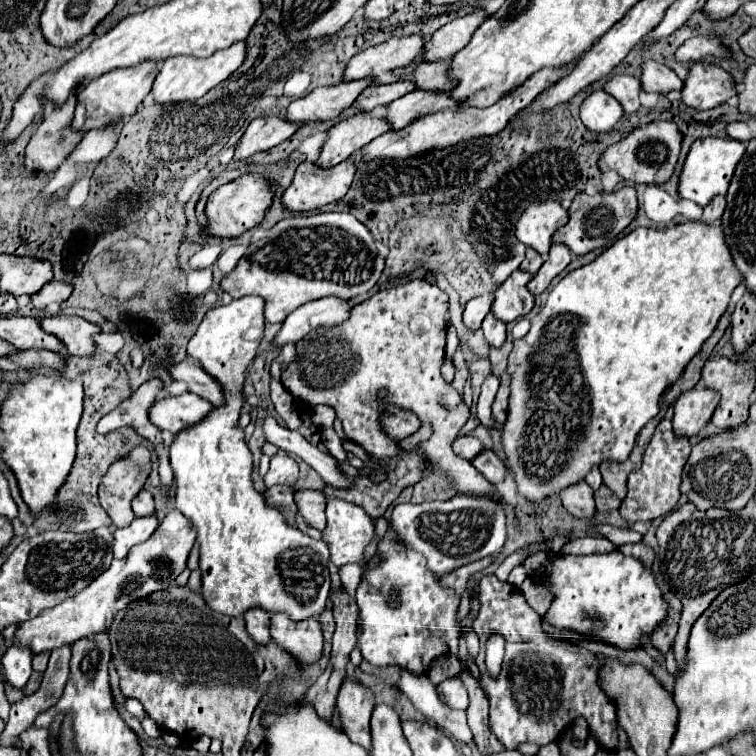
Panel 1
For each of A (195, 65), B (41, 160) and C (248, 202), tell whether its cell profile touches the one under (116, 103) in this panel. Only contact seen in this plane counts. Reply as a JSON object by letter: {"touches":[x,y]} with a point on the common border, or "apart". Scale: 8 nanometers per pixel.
{"A":{"touches":[154,77]},"B":{"touches":[72,117]},"C":"apart"}

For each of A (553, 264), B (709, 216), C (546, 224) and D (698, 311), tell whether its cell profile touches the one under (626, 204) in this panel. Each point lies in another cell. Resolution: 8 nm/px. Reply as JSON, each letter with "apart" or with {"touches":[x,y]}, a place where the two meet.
{"A":{"touches":[565,245]},"B":"apart","C":{"touches":[561,226]},"D":{"touches":[609,246]}}

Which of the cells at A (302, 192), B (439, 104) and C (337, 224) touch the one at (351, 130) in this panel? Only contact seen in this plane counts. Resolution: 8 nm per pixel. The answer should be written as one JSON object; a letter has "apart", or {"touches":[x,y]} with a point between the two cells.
{"A":{"touches":[332,166]},"B":{"touches":[386,122]},"C":"apart"}

